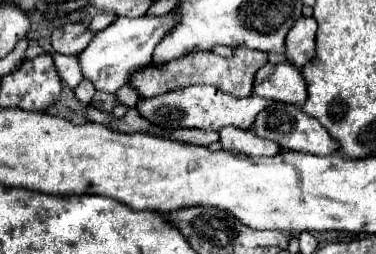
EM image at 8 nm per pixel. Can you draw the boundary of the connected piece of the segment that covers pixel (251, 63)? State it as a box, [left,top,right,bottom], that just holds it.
[130,48,268,98]

